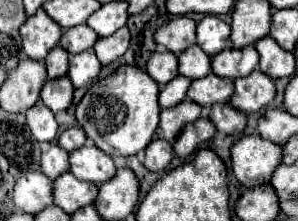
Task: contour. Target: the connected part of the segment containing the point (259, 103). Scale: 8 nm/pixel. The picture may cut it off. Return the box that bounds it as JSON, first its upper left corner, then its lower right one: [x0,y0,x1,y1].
[230,69,276,113]

